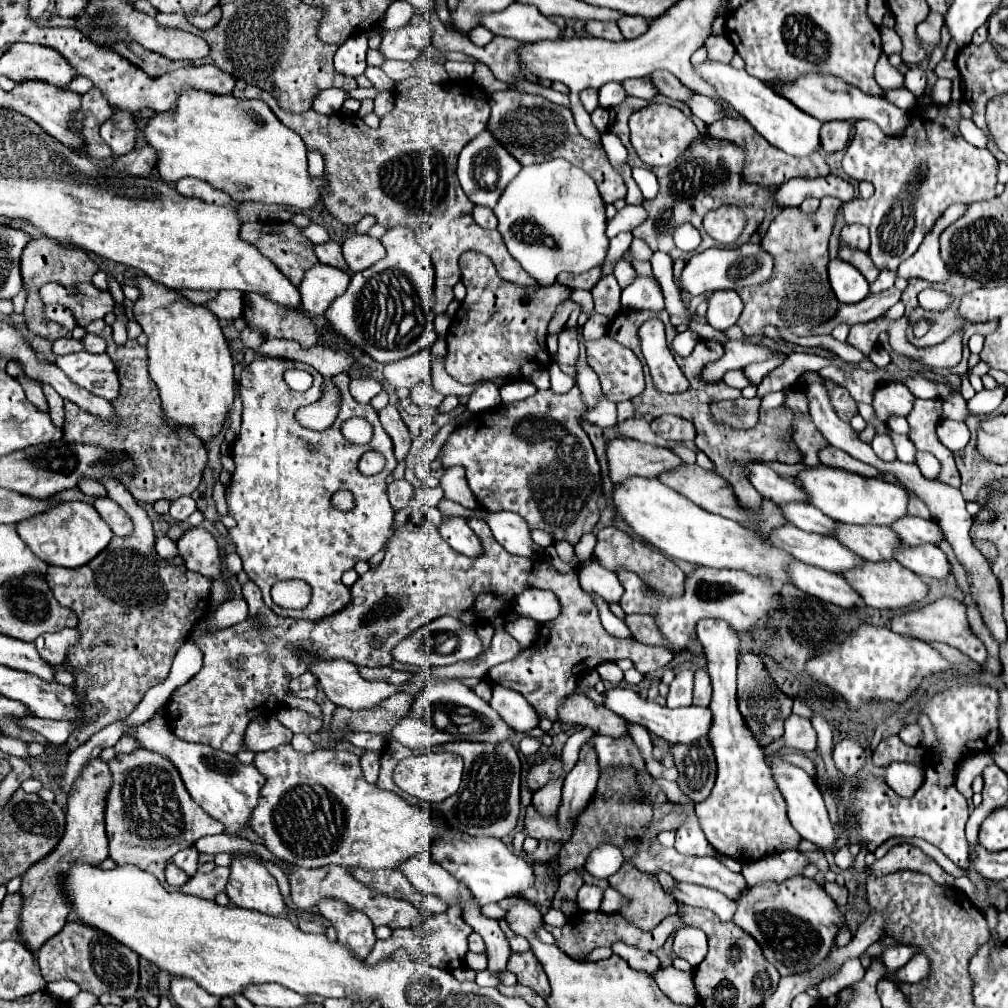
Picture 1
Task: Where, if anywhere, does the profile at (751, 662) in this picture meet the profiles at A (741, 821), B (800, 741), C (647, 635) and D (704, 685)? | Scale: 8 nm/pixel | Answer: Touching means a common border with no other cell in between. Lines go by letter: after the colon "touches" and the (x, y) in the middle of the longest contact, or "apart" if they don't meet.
A: touches (736, 691)
B: touches (783, 730)
C: apart
D: apart

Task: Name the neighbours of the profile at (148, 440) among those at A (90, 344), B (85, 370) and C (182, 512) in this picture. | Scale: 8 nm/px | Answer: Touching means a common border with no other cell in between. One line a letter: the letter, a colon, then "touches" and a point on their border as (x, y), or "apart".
A: touches (103, 338)
B: touches (116, 373)
C: touches (182, 496)

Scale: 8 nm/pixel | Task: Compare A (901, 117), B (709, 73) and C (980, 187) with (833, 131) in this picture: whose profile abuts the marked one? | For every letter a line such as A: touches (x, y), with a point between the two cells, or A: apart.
A: touches (839, 120)
B: touches (819, 137)
C: touches (849, 137)

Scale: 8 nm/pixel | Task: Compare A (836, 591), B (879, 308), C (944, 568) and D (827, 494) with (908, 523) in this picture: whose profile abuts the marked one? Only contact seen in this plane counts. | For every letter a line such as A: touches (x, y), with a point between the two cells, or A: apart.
A: apart
B: apart
C: touches (922, 544)
D: touches (899, 519)

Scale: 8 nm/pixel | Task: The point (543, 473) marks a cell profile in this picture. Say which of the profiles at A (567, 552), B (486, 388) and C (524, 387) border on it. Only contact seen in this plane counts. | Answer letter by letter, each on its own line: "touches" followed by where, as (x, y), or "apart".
A: touches (565, 540)
B: touches (485, 410)
C: touches (517, 400)

